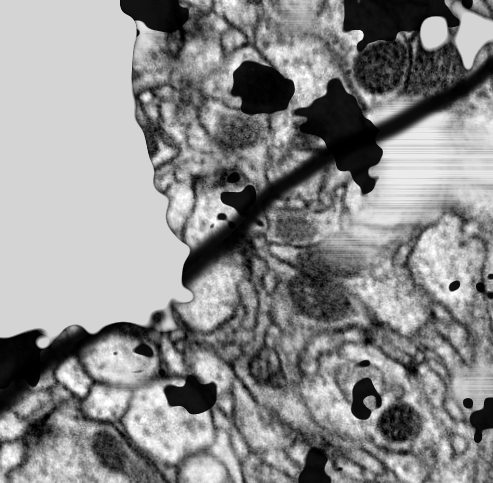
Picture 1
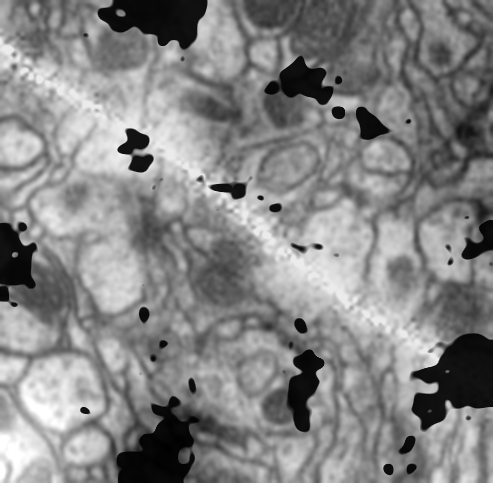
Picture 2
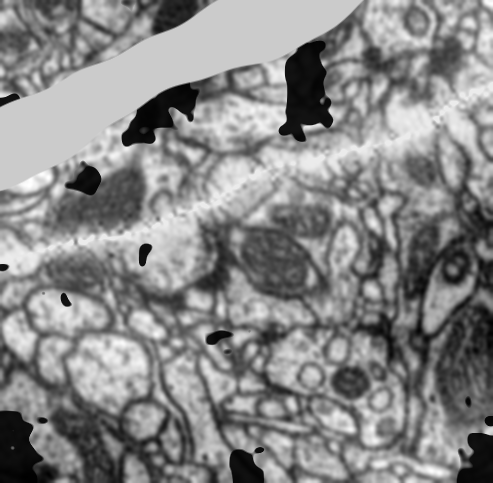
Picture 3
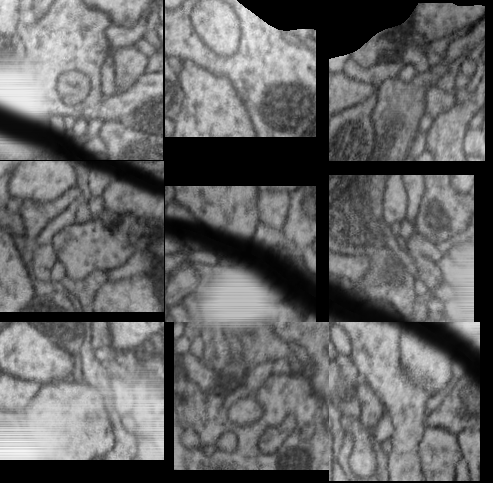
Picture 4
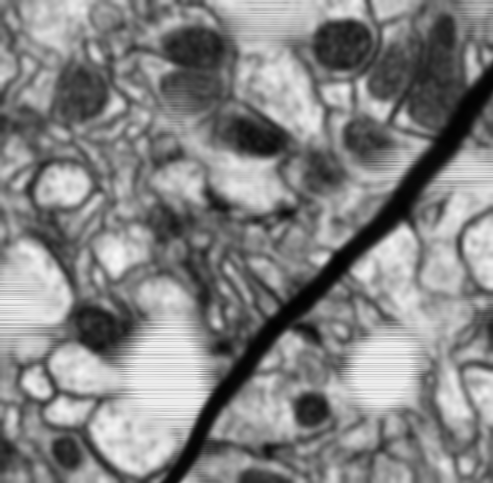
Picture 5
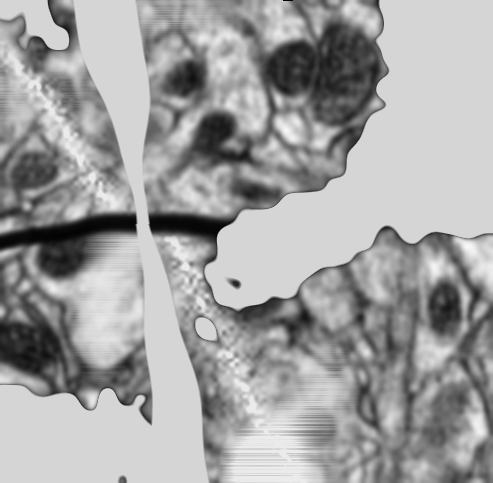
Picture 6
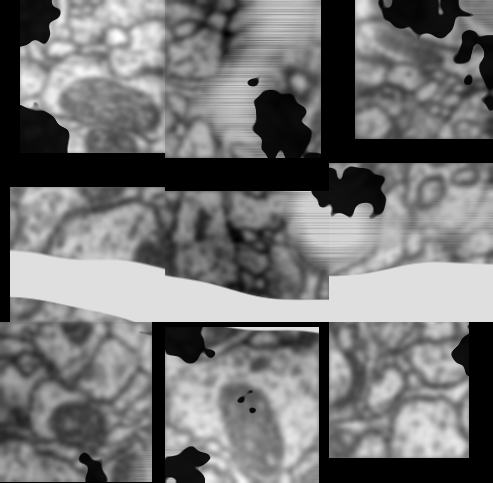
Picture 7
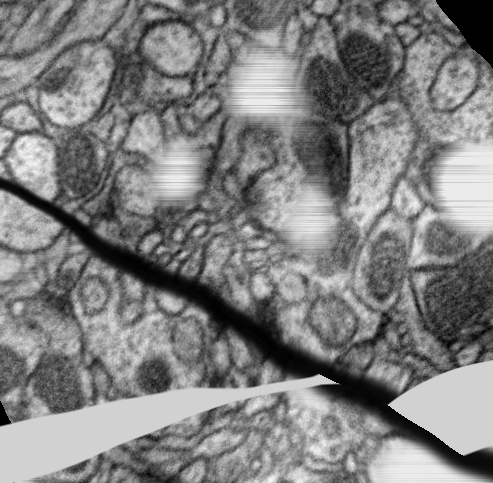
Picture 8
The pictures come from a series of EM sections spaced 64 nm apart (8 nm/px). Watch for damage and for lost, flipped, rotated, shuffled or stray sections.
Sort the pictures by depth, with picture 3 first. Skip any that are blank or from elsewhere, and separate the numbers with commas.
3, 7, 6, 1, 2, 4, 5, 8

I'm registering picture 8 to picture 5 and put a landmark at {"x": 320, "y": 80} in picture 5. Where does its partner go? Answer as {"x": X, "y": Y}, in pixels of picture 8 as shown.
{"x": 408, "y": 179}

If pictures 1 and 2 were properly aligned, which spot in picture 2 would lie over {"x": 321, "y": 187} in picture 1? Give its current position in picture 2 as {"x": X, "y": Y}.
{"x": 218, "y": 159}

